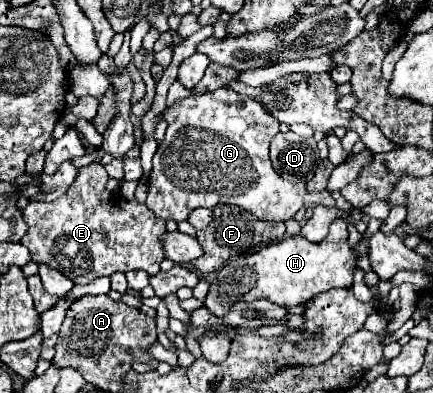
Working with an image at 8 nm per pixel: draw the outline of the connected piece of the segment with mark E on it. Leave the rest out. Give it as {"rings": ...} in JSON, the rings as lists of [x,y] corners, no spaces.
{"rings":[[[93,161],[79,169],[77,179],[65,195],[51,203],[29,203],[23,209],[23,219],[29,229],[21,243],[29,249],[35,263],[47,263],[81,285],[111,275],[113,271],[143,269],[149,275],[159,273],[159,265],[165,259],[161,241],[165,235],[165,219],[159,219],[147,205],[107,191],[107,179],[105,167]]]}

